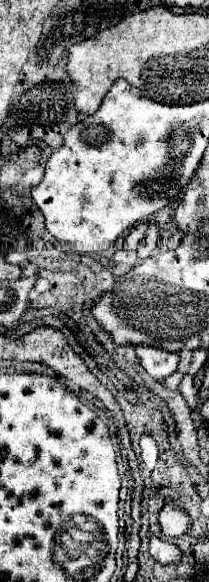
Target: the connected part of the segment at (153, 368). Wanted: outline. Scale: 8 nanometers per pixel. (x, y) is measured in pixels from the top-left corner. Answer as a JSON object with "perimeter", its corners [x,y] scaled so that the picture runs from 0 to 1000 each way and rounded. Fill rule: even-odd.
{"perimeter":[[[646,595],[675,629],[751,653],[799,649],[847,636],[856,608],[809,608],[799,601],[742,601],[732,595]]]}

